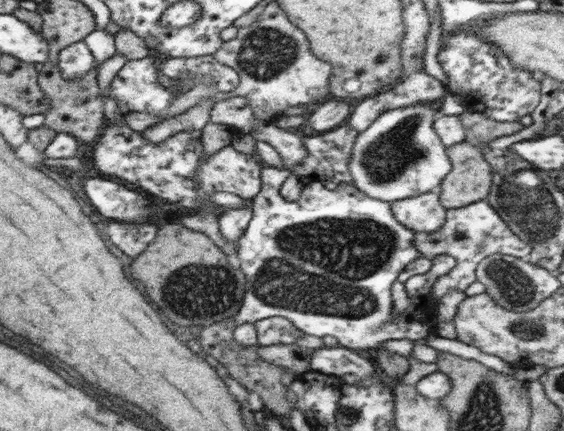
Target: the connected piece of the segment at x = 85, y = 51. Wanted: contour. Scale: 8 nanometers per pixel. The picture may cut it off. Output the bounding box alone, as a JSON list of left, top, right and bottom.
[58,41,97,81]

